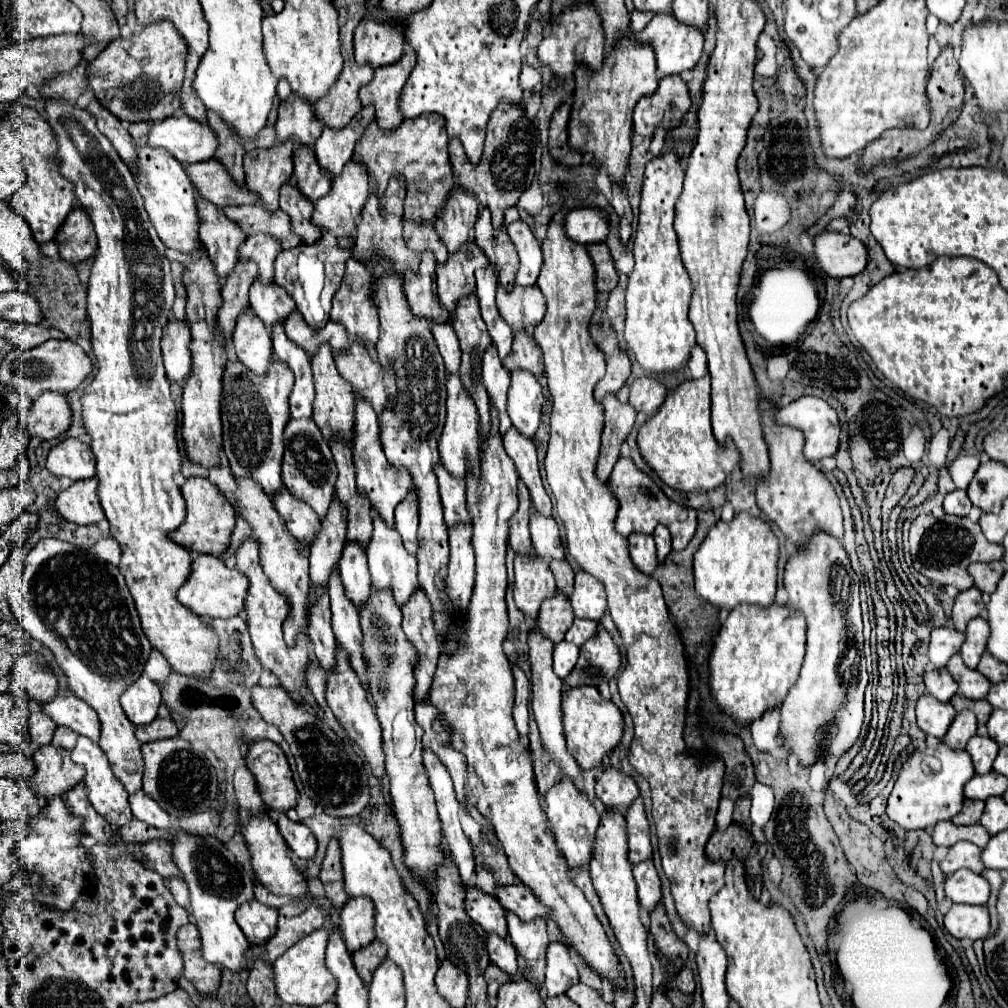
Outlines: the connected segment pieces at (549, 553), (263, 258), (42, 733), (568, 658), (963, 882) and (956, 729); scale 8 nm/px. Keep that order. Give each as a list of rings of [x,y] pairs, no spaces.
[[[531,512],[529,528],[533,538],[535,554],[541,558],[563,558],[563,546],[559,538],[559,526],[553,516],[539,516],[539,512]]]
[[[255,234],[255,236],[245,238],[239,256],[255,260],[259,266],[259,278],[263,282],[273,282],[273,262],[281,250],[283,248],[279,240],[275,240],[275,236]]]
[[[33,712],[29,714],[29,736],[31,736],[31,742],[43,746],[43,744],[51,744],[53,740],[53,732],[57,728],[57,724],[43,712]]]
[[[559,642],[555,646],[555,652],[553,652],[553,670],[555,674],[565,680],[571,672],[571,668],[575,668],[575,660],[579,658],[579,648],[575,648],[575,644],[571,642]]]
[[[965,868],[947,876],[945,894],[953,902],[961,902],[961,904],[987,904],[991,886],[981,874],[975,874]]]
[[[963,710],[955,716],[953,724],[949,726],[949,732],[945,734],[945,742],[951,746],[951,748],[957,748],[957,750],[963,750],[967,740],[971,736],[975,736],[977,732],[977,718],[971,710]]]

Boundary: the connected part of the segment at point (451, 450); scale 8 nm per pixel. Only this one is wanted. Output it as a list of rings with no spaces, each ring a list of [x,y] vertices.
[[[449,376],[447,378],[447,418],[445,418],[445,428],[439,438],[439,454],[443,460],[443,466],[455,474],[465,478],[467,468],[473,470],[475,476],[479,476],[479,446],[481,436],[479,436],[479,414],[475,408],[475,402],[471,396],[467,396],[467,390],[463,388],[463,382],[459,376]]]

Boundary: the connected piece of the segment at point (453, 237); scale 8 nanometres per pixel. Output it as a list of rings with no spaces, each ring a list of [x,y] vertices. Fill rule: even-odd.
[[[453,188],[451,196],[447,198],[447,208],[443,208],[443,216],[435,220],[435,230],[439,232],[449,254],[457,252],[471,238],[477,214],[479,202],[475,196],[467,196],[467,192]]]

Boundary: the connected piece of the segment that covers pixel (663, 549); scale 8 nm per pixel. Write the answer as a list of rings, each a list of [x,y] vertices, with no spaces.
[[[657,526],[653,532],[653,538],[657,544],[657,558],[663,562],[665,556],[671,552],[671,536],[669,536],[667,526]]]

